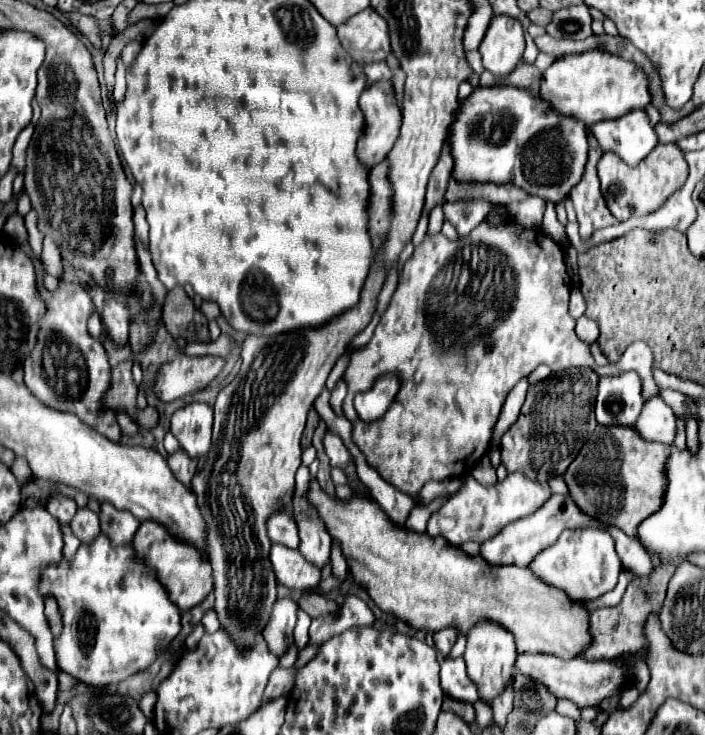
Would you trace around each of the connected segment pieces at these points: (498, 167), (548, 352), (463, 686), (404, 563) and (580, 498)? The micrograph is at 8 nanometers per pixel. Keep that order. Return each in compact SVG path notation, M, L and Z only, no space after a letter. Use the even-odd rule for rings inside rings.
M515 86L475 88L471 96L459 100L459 108L449 126L447 142L455 162L451 170L451 178L457 178L457 182L493 182L493 184L515 182L531 196L561 202L569 194L569 190L581 180L587 162L585 134L587 134L587 126L583 122L575 118L559 116L549 108L545 100L531 96L523 88L515 88Z
M483 222L469 238L459 242L451 242L443 234L425 236L405 262L399 286L373 338L353 352L349 368L345 370L349 394L343 402L343 412L353 422L353 440L367 456L367 462L395 488L415 496L429 480L465 474L487 452L501 406L521 376L531 374L539 364L547 364L553 372L571 366L595 368L589 344L577 338L575 320L567 312L569 294L571 278L567 274L563 248L539 228L523 228L515 222L501 222L499 226ZM387 372L399 376L401 388L383 418L363 422L355 414L353 396L371 388L375 380Z
M449 658L441 664L441 686L443 693L457 700L461 698L478 698L477 686L469 682L469 676L465 674L465 662L463 658Z
M311 480L307 500L317 508L319 518L325 522L331 538L341 546L345 554L351 578L355 584L367 590L371 600L385 612L403 622L407 622L415 630L437 632L451 624L457 626L461 634L465 634L477 620L489 618L505 626L515 636L515 644L519 652L545 652L561 658L573 658L581 652L581 648L589 642L587 632L587 616L583 604L571 602L563 590L551 588L539 582L529 568L521 566L489 566L485 558L469 556L459 546L451 546L441 536L429 536L427 532L415 532L405 526L397 526L383 508L371 498L351 498L339 500L331 498L317 480Z
M599 424L579 450L577 458L569 464L563 480L571 498L583 512L621 528L629 536L635 536L637 526L663 502L663 464L667 456L667 444L645 442L629 426Z

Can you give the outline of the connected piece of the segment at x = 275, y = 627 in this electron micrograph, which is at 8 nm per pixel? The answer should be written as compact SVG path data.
M289 596L279 598L275 602L271 620L263 630L263 636L265 636L267 644L269 644L269 648L277 656L283 656L285 650L291 646L295 620L297 620L297 602L293 598L289 598Z

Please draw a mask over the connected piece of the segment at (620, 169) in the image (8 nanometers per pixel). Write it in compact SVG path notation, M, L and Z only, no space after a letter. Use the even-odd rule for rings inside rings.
M659 144L637 166L629 166L617 154L607 152L597 162L597 172L601 180L601 192L607 200L611 214L617 220L627 220L631 216L651 214L653 210L663 206L663 202L685 184L689 176L689 166L685 162L683 150L677 144Z

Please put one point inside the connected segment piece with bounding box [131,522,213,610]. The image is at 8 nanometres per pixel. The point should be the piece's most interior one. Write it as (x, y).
(185, 573)

